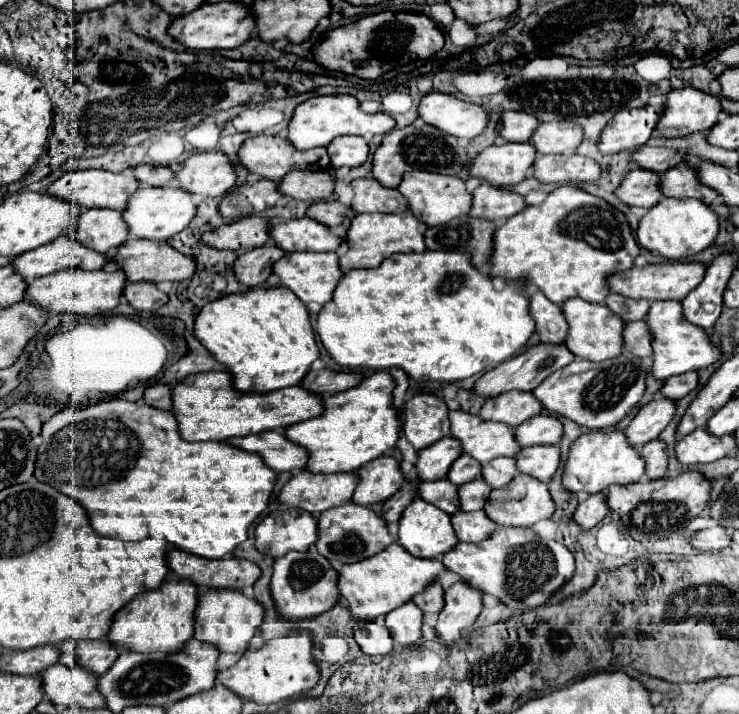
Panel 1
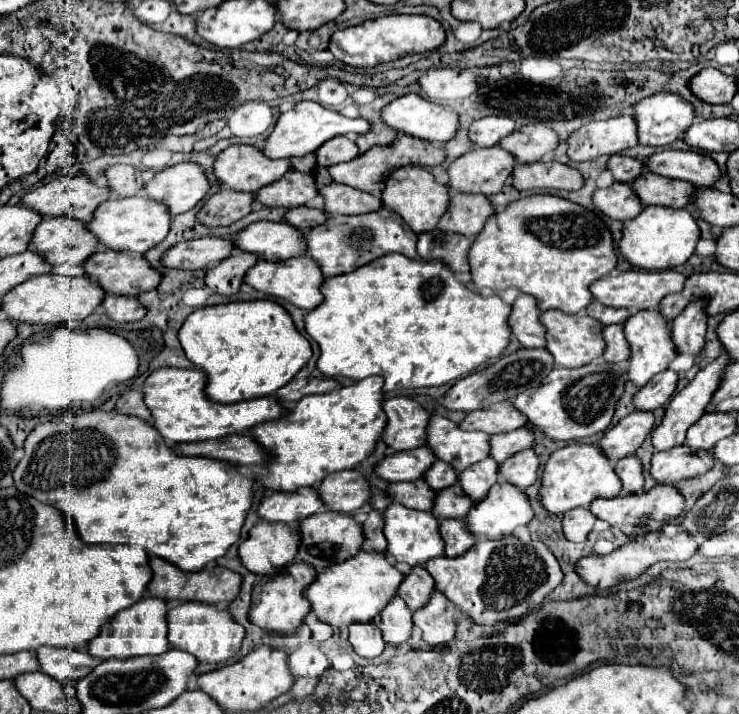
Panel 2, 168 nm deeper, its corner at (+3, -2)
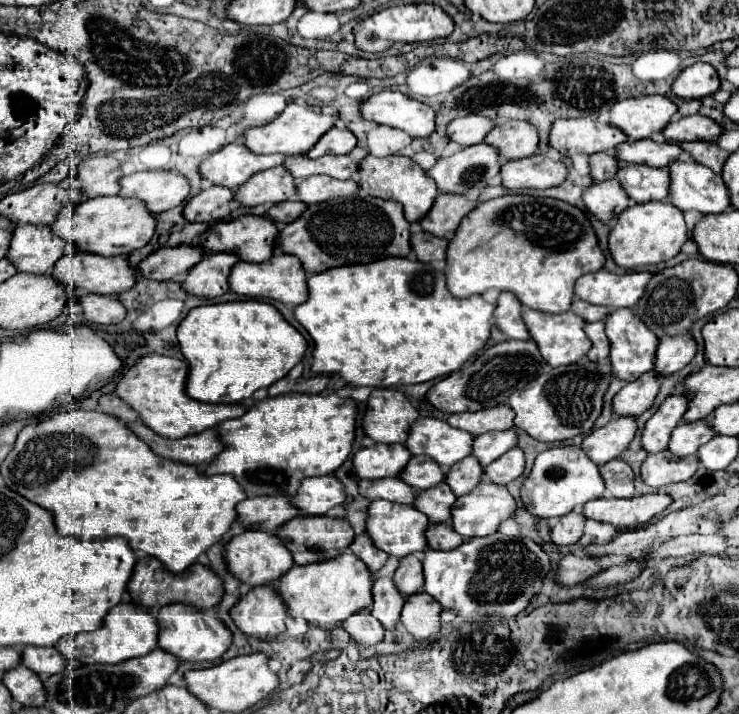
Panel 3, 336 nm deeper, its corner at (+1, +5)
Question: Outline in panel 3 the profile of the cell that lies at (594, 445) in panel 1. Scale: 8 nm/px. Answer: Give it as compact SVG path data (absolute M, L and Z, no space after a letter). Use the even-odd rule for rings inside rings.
M554 446L536 456L530 476L522 484L522 502L538 518L560 518L588 500L602 498L606 490L598 464L594 464L580 446Z

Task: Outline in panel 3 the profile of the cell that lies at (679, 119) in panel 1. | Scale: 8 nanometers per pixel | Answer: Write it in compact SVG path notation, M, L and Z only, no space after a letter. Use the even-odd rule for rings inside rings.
M638 96L616 102L610 124L618 126L630 140L644 140L662 132L676 112L678 106L668 96Z

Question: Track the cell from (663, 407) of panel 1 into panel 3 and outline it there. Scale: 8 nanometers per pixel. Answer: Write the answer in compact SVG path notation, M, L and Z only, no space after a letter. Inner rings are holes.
M614 416L606 426L594 430L580 444L596 464L620 458L638 432L636 416Z

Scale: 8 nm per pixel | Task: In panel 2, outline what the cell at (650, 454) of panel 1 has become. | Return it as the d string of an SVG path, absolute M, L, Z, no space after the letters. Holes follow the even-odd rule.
M628 455L628 457L620 459L614 469L622 481L622 491L636 493L638 489L642 489L644 477L642 477L642 467L640 467L640 461L636 459L636 455Z

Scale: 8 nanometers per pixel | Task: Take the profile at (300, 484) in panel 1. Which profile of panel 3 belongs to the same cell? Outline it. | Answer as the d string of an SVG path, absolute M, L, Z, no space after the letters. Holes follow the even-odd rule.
M256 496L242 500L236 510L246 530L262 532L278 532L282 524L300 514L292 504L292 496Z

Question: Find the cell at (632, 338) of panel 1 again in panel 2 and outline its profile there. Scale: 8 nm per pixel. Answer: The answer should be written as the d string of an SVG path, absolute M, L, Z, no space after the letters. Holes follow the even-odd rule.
M622 323L618 325L606 325L602 329L602 337L606 343L604 355L602 359L608 363L622 363L626 359L630 359L630 347L624 341L624 333L622 333Z

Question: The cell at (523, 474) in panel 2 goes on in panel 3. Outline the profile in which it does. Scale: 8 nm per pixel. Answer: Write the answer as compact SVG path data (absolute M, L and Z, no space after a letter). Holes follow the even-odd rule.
M512 448L506 456L500 456L492 464L488 464L484 468L484 474L490 482L506 486L506 484L510 484L512 480L516 480L518 476L524 474L524 466L526 466L524 452L520 448Z

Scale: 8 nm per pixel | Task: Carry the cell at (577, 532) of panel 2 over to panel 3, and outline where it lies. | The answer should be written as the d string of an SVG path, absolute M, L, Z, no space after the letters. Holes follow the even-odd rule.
M570 512L552 522L552 542L558 546L576 544L584 534L586 516L580 512Z

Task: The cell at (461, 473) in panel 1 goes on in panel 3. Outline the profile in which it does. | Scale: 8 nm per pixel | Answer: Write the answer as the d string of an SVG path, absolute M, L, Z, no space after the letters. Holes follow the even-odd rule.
M414 456L408 462L406 470L400 474L400 478L416 490L428 490L432 486L438 486L446 478L446 472L434 460Z

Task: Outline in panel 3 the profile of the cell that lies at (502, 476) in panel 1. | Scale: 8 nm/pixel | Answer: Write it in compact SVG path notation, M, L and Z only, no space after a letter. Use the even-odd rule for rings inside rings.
M472 454L468 458L464 458L462 462L456 462L448 474L446 474L446 484L452 488L452 492L456 496L462 494L470 494L470 490L474 490L480 480L484 476L484 466L478 462L478 458Z

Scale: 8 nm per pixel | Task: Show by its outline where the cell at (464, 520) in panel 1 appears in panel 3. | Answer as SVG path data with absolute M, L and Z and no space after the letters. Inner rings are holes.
M448 522L430 524L430 530L426 530L426 538L428 538L428 546L432 550L444 550L444 552L454 550L456 546L460 546L464 542L464 538Z

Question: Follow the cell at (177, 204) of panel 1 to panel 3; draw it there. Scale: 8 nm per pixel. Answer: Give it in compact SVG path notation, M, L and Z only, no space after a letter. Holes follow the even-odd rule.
M100 196L88 198L80 206L66 206L52 224L52 230L76 248L102 256L128 256L132 250L146 246L146 242L154 236L156 218L144 202L138 202L138 198Z

